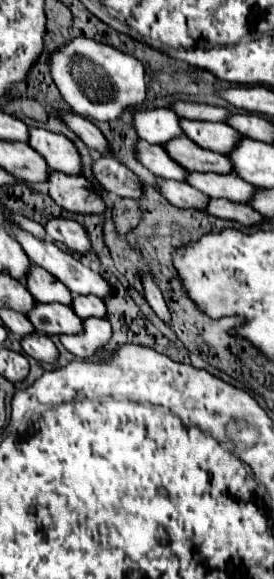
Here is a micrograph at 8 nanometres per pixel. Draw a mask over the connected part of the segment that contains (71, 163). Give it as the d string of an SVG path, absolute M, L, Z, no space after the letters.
M31 128L29 132L29 146L41 152L41 156L47 160L47 166L51 170L59 170L65 174L79 174L81 172L81 160L77 154L77 148L73 142L61 134Z

